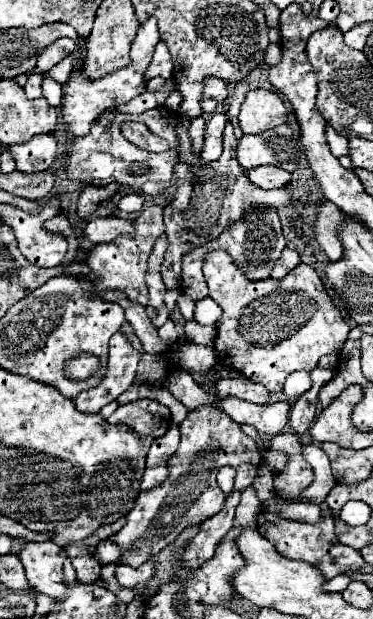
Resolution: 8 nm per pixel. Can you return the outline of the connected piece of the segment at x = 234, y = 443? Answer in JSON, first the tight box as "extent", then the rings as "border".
{"extent":[111,405,261,565],"border":[[[203,405],[189,411],[187,419],[179,425],[181,441],[167,461],[169,477],[151,491],[141,491],[135,507],[127,513],[127,525],[111,537],[121,547],[123,561],[127,565],[141,565],[149,555],[159,553],[165,545],[175,541],[175,537],[189,525],[203,523],[207,517],[223,509],[225,497],[217,487],[215,475],[221,467],[231,465],[239,477],[239,491],[249,487],[257,475],[261,453],[255,441],[245,435],[233,419],[227,419],[223,411],[215,405]]]}

